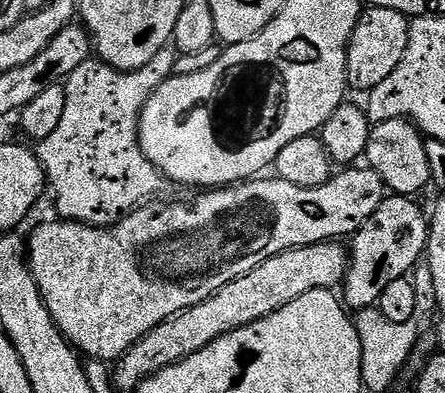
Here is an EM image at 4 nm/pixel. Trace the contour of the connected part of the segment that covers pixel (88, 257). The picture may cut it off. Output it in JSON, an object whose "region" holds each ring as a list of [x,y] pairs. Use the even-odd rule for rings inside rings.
{"region":[[[355,165],[350,169],[340,171],[343,171],[340,175],[339,172],[332,174],[331,180],[328,183],[322,183],[319,187],[293,185],[289,181],[278,177],[270,177],[271,179],[256,177],[241,183],[233,183],[229,187],[207,189],[196,194],[199,196],[195,199],[195,207],[191,203],[155,203],[156,201],[147,201],[136,206],[123,218],[116,219],[111,226],[92,225],[59,217],[56,218],[56,223],[41,224],[32,233],[31,239],[29,235],[31,271],[34,272],[35,280],[39,283],[41,297],[45,301],[53,321],[59,326],[59,332],[75,348],[76,352],[82,353],[88,360],[91,358],[118,361],[126,355],[127,350],[134,343],[141,341],[141,337],[145,337],[153,329],[157,329],[157,325],[161,325],[165,320],[173,318],[177,313],[181,313],[193,305],[201,305],[201,301],[213,297],[213,293],[217,293],[217,289],[229,285],[229,281],[237,281],[237,277],[249,273],[249,269],[257,269],[257,265],[261,265],[261,261],[269,261],[269,257],[294,247],[308,247],[314,243],[339,241],[344,238],[342,235],[347,235],[346,237],[354,236],[355,232],[361,229],[361,225],[365,225],[365,221],[369,221],[369,217],[373,217],[373,213],[377,213],[377,205],[381,205],[381,201],[385,197],[385,188],[381,177],[377,177],[377,173],[366,165]]]}

